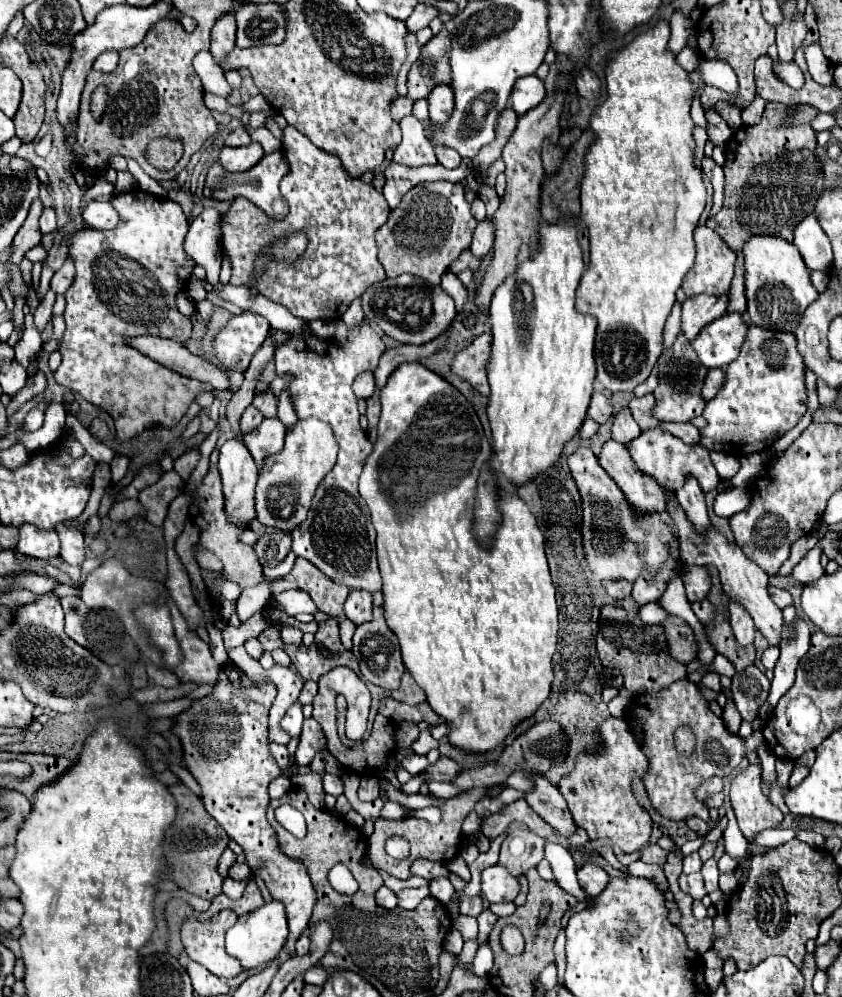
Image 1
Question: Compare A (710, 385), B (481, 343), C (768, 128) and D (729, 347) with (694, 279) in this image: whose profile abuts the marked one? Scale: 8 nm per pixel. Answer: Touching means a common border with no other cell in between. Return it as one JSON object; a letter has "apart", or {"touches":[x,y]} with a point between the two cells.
{"A":"apart","B":"apart","C":{"touches":[729,248]},"D":"apart"}

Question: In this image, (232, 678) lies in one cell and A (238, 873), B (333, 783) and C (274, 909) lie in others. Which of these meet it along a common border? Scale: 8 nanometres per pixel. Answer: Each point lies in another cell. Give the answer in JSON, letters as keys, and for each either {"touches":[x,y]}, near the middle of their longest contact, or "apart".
{"A":{"touches":[250,867]},"B":"apart","C":{"touches":[285,916]}}

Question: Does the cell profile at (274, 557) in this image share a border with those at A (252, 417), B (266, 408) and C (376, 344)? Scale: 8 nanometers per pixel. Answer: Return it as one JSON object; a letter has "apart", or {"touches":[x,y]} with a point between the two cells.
{"A":"apart","B":"apart","C":{"touches":[291,541]}}

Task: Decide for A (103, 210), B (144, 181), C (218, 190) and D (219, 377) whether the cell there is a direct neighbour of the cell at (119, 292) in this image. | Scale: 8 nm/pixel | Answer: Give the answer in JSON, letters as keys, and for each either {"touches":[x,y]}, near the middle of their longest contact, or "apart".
{"A":{"touches":[111,227]},"B":{"touches":[155,194]},"C":"apart","D":{"touches":[163,364]}}

